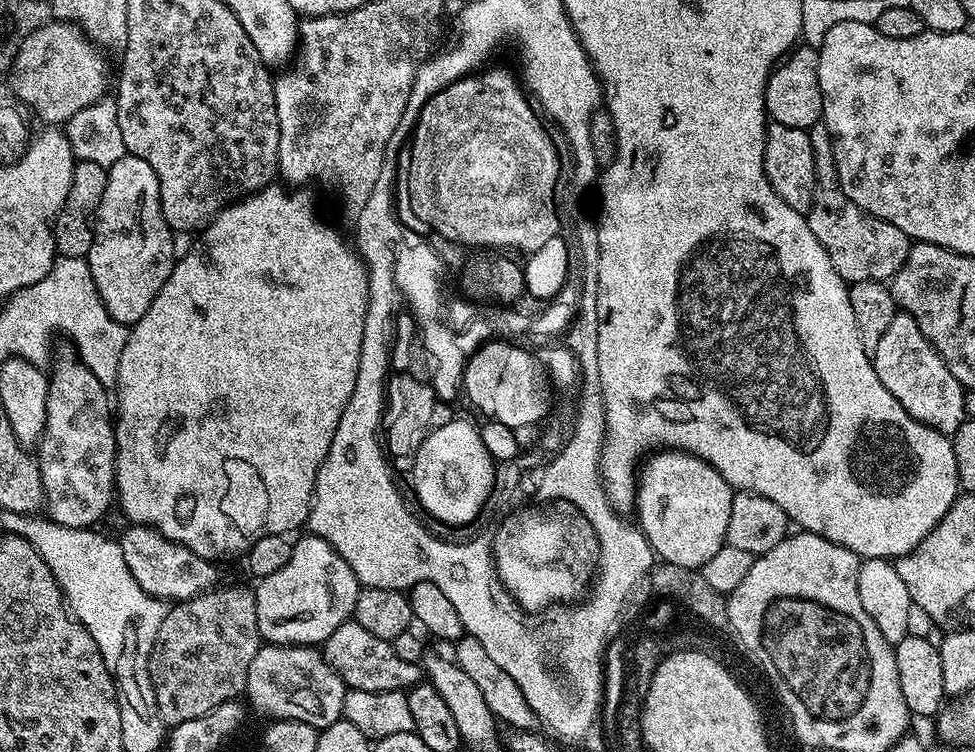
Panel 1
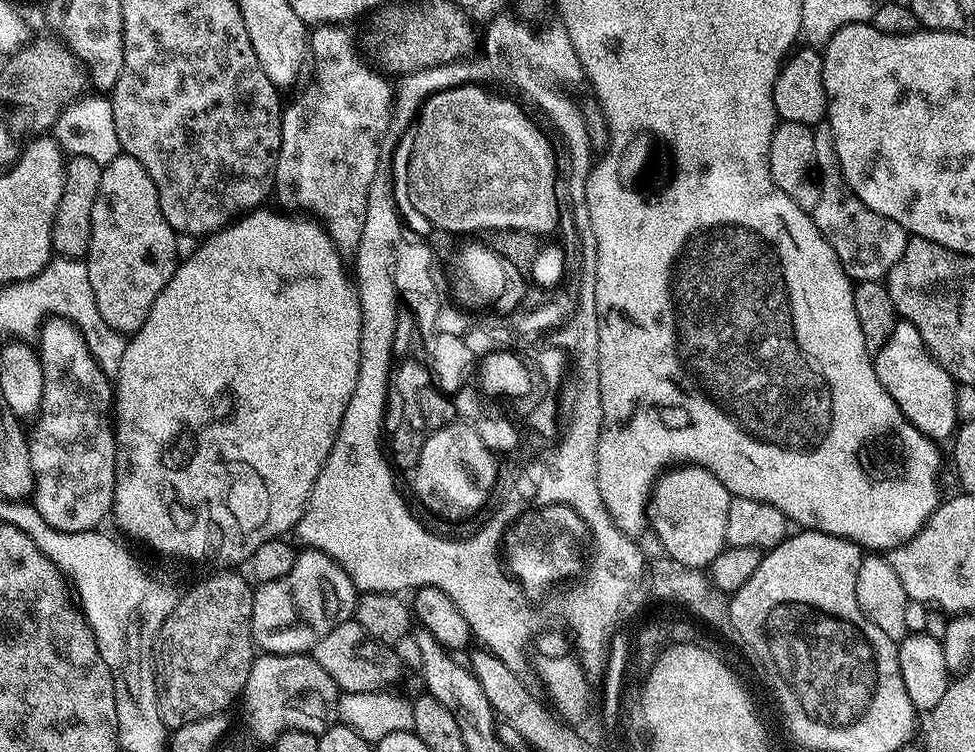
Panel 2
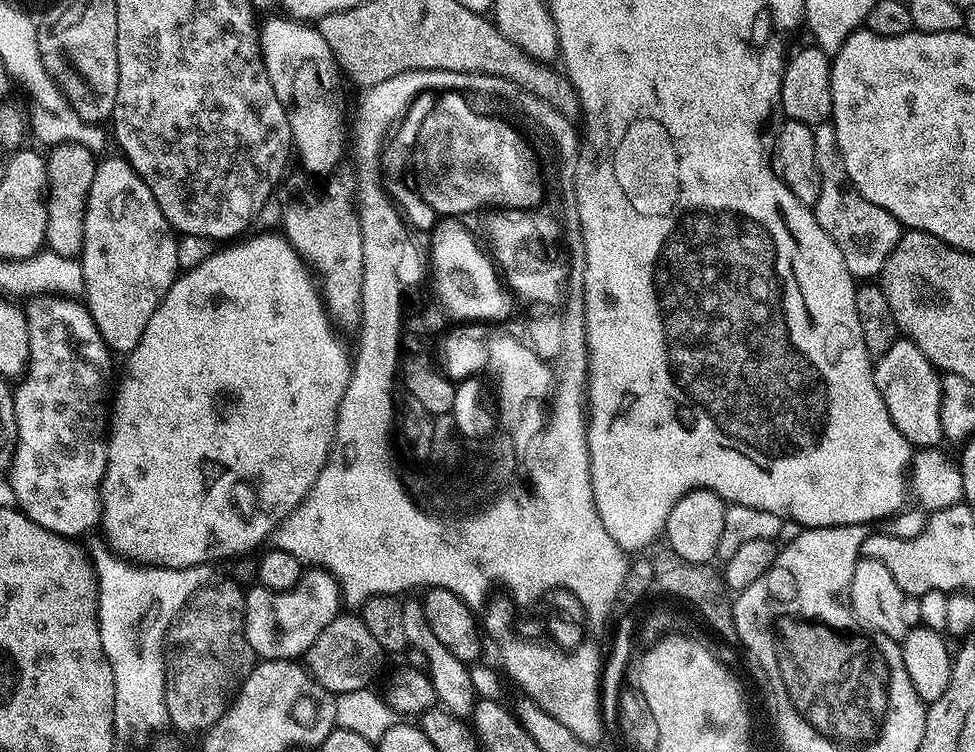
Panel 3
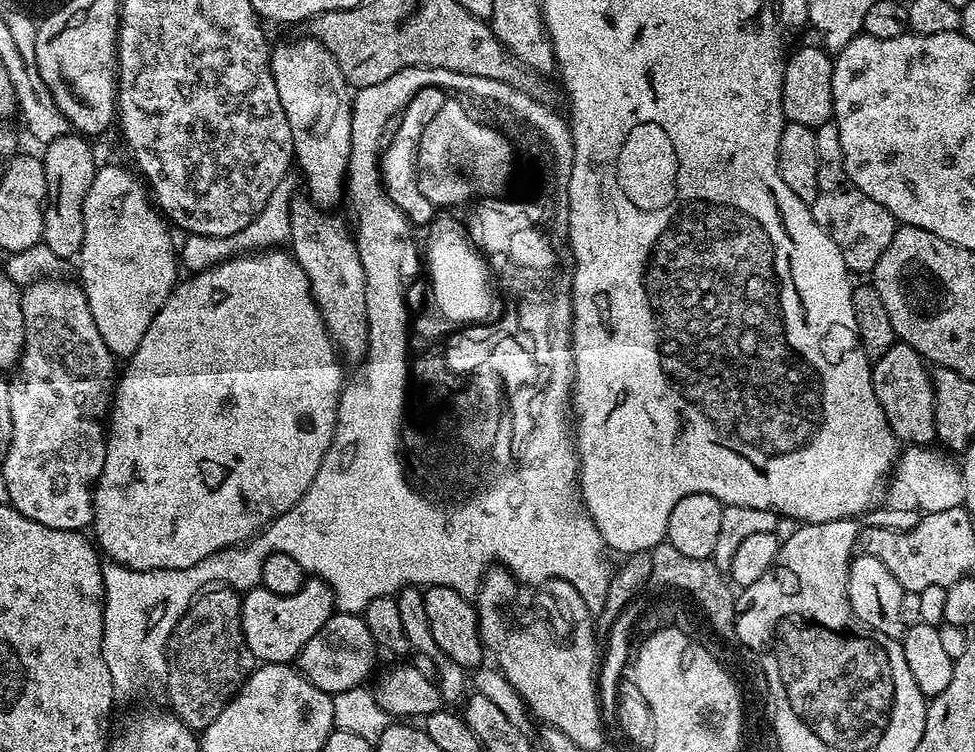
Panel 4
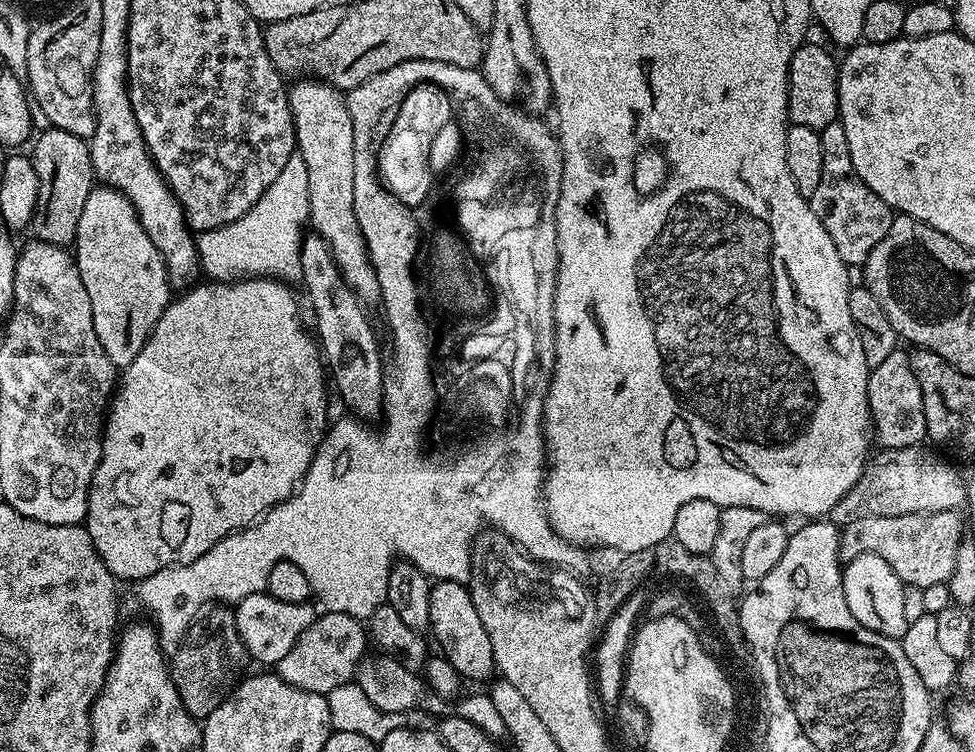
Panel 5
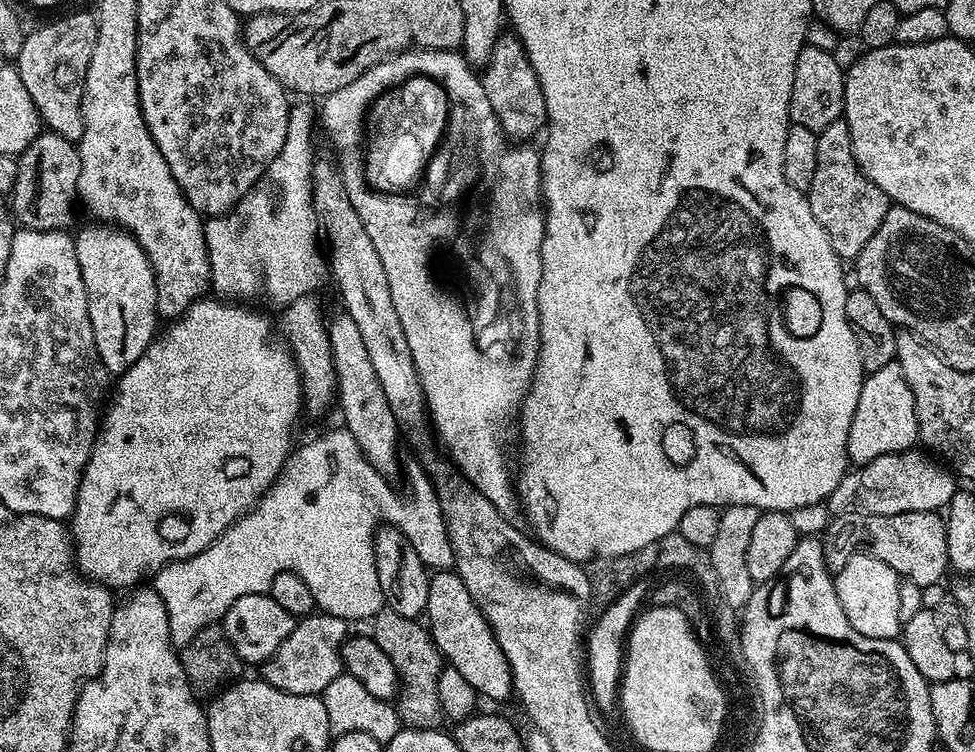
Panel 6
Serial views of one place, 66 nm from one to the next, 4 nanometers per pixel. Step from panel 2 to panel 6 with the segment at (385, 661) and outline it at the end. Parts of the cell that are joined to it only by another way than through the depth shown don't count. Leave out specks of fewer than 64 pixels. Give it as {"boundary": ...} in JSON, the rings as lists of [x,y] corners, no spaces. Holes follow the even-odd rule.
{"boundary":[[[317,611],[310,616],[301,616],[294,630],[282,646],[262,665],[262,679],[286,694],[320,696],[344,671],[343,646],[350,636],[349,621],[331,616],[329,612]]]}

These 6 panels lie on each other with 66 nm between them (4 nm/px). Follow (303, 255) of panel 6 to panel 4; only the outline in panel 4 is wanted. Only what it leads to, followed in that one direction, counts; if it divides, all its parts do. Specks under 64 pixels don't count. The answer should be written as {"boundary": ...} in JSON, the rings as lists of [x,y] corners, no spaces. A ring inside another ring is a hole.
{"boundary":[[[284,177],[282,182],[274,188],[273,194],[267,199],[266,206],[262,208],[252,222],[234,235],[214,238],[212,235],[194,235],[189,233],[183,246],[180,246],[178,260],[181,267],[188,272],[204,271],[224,260],[230,260],[238,255],[245,255],[253,251],[268,250],[283,245],[289,236],[289,206],[297,188],[293,177]]]}

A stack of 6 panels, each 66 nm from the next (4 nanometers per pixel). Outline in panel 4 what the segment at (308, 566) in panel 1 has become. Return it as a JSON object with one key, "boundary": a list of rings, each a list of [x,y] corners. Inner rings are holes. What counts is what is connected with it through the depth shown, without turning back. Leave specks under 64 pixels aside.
{"boundary":[[[305,579],[302,590],[293,596],[270,594],[270,590],[259,586],[243,593],[240,601],[242,614],[242,630],[250,650],[257,661],[266,664],[286,664],[295,661],[302,646],[326,626],[326,622],[334,614],[332,592],[326,584],[318,579]]]}

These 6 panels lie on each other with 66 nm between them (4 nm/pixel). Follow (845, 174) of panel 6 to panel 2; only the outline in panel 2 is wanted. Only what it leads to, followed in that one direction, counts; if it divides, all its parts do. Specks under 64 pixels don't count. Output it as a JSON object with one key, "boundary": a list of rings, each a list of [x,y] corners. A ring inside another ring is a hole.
{"boundary":[[[826,122],[815,125],[814,154],[816,155],[820,193],[818,194],[818,206],[814,206],[814,210],[810,214],[813,222],[818,226],[820,233],[830,242],[834,254],[838,254],[838,258],[844,267],[844,273],[848,275],[849,280],[853,282],[861,280],[883,281],[889,270],[894,266],[894,262],[898,262],[898,258],[902,258],[910,239],[910,233],[901,224],[894,222],[894,218],[886,218],[882,214],[870,210],[870,206],[866,206],[866,202],[862,202],[862,198],[858,198],[853,194],[852,188],[842,174],[838,154],[834,150],[832,127]]]}

